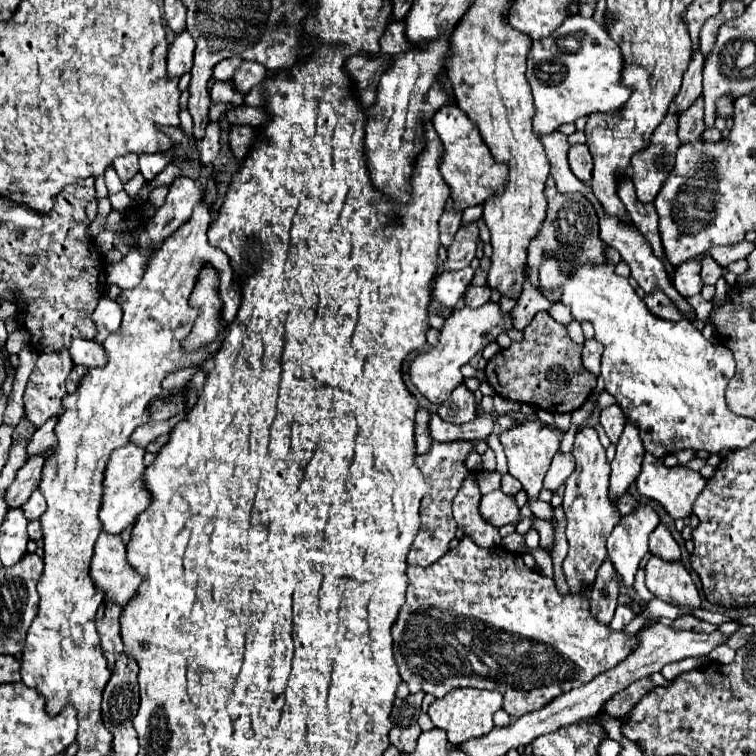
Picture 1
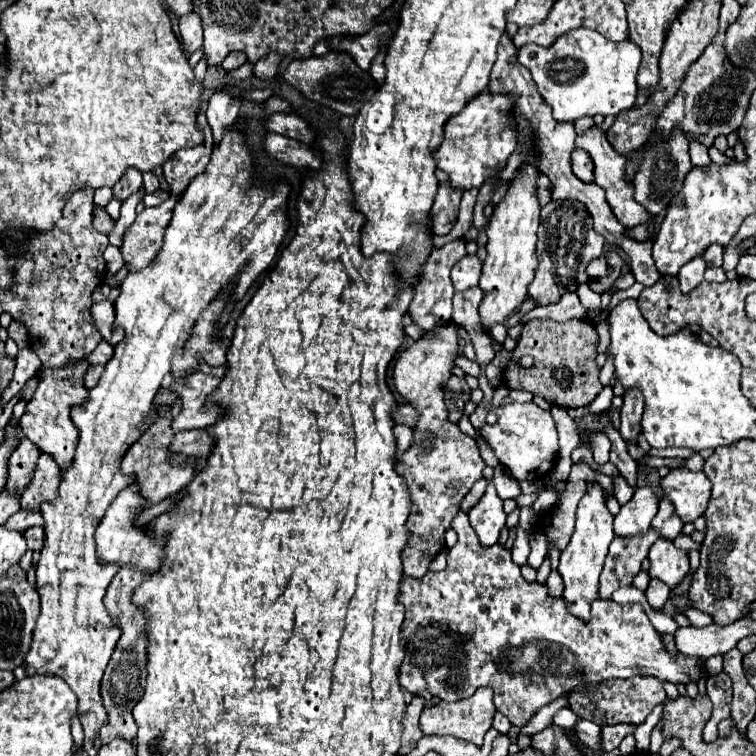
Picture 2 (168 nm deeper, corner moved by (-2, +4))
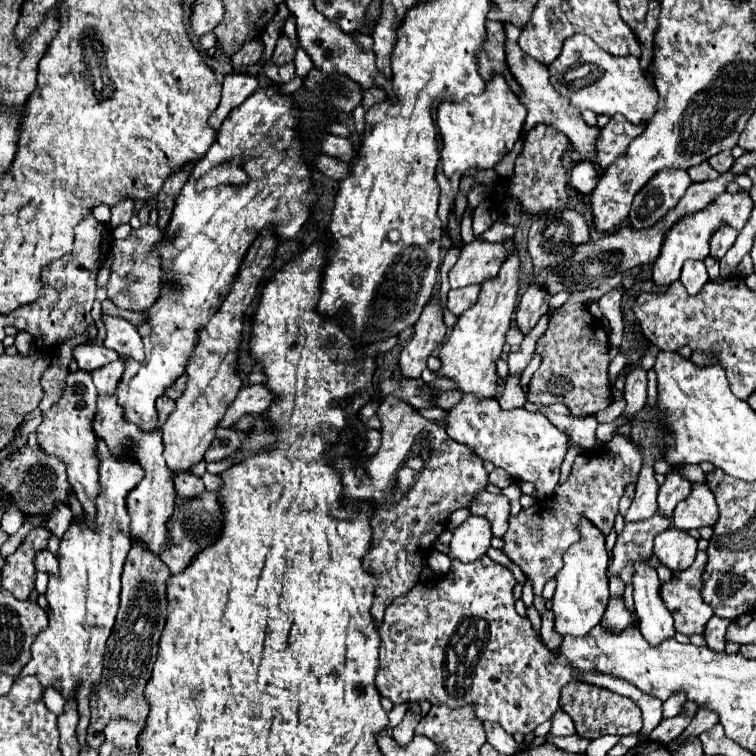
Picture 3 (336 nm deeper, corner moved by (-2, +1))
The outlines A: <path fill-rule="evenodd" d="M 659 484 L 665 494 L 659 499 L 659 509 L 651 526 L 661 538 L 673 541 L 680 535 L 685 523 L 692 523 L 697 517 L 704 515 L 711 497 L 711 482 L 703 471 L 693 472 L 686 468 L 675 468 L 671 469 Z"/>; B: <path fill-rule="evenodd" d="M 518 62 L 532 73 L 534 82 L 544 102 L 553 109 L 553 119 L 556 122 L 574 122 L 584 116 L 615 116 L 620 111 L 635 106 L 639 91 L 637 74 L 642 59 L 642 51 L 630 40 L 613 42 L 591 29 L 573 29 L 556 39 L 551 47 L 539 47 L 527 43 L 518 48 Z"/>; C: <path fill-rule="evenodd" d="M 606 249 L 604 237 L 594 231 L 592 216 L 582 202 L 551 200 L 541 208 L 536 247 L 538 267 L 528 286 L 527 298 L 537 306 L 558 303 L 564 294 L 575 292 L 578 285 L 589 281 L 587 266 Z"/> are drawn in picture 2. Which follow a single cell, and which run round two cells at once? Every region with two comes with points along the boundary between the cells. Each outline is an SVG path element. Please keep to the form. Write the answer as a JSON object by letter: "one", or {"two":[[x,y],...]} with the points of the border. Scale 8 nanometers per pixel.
{"A":{"two":[[664,494],[671,500],[677,516],[684,523]]},"B":"one","C":"one"}

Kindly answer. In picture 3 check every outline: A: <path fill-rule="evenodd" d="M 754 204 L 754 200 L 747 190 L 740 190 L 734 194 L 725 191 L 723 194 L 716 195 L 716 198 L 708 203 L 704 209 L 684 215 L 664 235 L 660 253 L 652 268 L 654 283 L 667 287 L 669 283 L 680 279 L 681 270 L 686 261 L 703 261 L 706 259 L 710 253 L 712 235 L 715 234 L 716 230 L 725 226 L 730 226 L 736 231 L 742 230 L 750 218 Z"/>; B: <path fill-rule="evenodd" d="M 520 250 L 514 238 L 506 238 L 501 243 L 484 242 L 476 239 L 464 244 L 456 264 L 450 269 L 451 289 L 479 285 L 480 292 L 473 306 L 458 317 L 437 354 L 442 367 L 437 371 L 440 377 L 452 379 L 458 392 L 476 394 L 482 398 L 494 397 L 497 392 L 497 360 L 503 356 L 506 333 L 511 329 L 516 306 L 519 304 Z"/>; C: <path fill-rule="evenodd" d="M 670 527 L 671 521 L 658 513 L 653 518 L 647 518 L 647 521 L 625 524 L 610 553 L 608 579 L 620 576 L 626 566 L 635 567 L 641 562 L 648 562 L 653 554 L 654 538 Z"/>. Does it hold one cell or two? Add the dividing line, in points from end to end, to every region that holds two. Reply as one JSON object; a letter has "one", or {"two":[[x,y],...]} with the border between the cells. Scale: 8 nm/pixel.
{"A":"one","B":{"two":[[501,242],[506,252],[506,257],[498,271],[492,277],[484,279],[479,285]]},"C":"one"}

